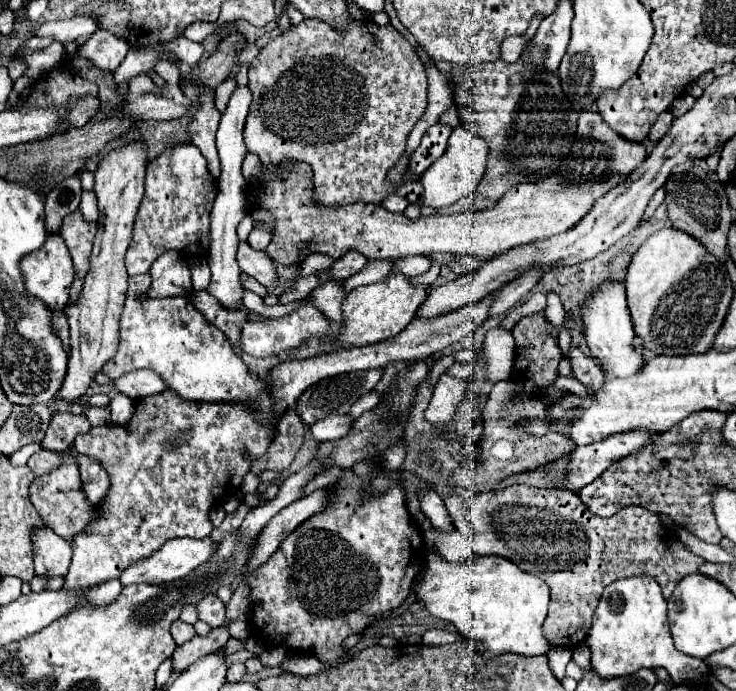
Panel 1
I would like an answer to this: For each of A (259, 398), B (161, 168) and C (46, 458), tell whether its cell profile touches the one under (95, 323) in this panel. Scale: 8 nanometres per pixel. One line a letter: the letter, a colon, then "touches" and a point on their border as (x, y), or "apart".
A: touches (119, 325)
B: touches (134, 222)
C: apart

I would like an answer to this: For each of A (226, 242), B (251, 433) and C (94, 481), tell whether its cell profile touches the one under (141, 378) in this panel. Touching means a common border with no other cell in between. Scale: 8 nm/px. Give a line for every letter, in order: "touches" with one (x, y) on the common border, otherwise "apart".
A: apart
B: touches (152, 394)
C: apart

